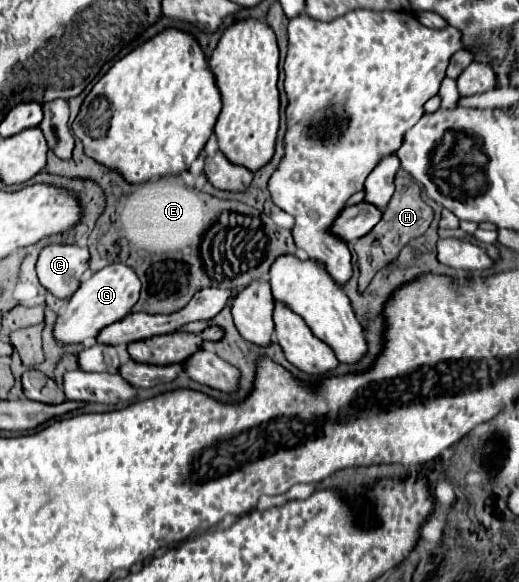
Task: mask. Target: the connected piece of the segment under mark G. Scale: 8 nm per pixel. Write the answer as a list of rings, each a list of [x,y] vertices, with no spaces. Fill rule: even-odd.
[[[111,264],[95,272],[77,288],[77,292],[67,300],[65,312],[59,314],[59,318],[55,320],[53,324],[55,342],[61,346],[69,346],[97,338],[105,326],[123,320],[131,312],[131,308],[139,300],[139,290],[141,290],[139,278],[125,264]]]

